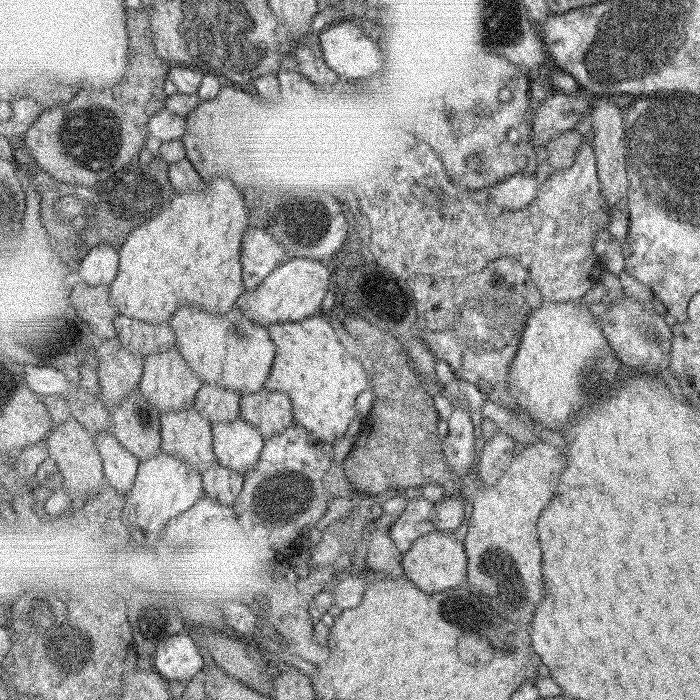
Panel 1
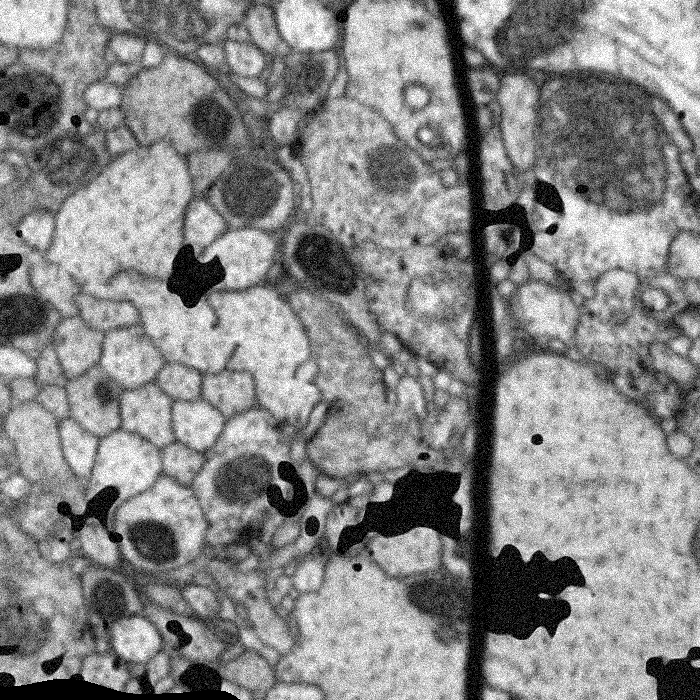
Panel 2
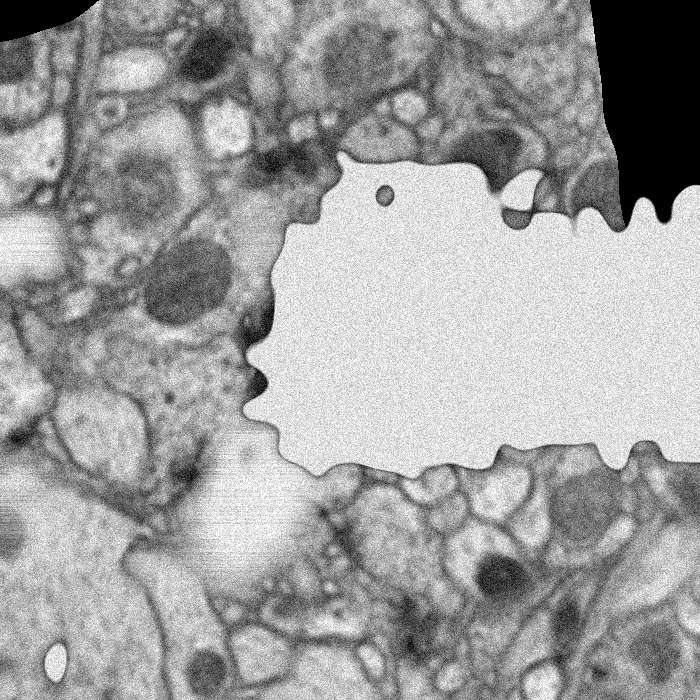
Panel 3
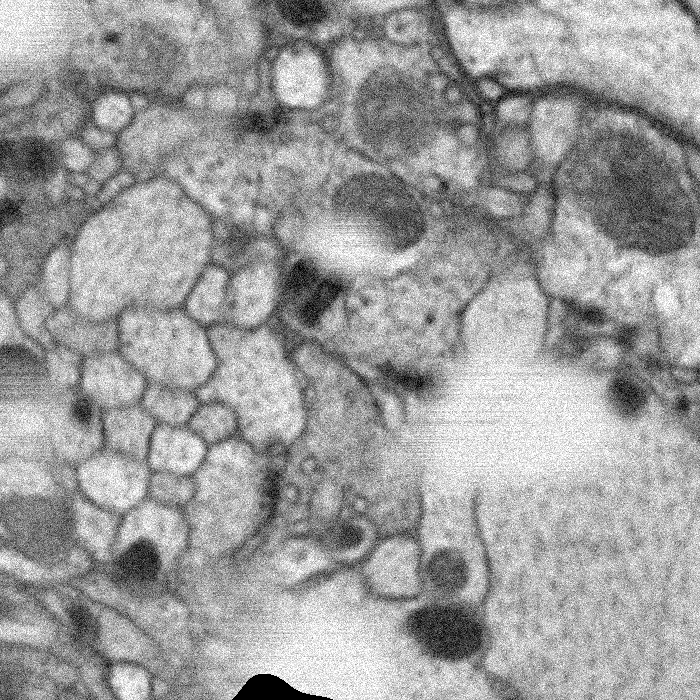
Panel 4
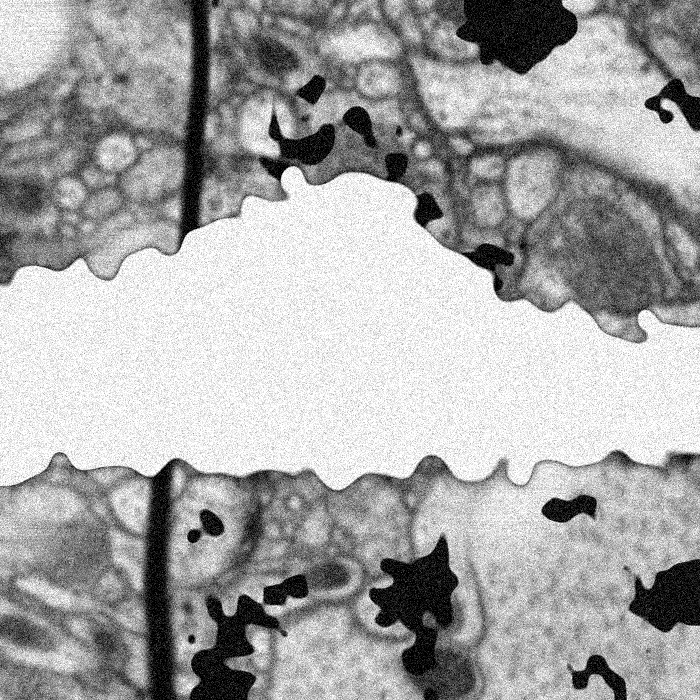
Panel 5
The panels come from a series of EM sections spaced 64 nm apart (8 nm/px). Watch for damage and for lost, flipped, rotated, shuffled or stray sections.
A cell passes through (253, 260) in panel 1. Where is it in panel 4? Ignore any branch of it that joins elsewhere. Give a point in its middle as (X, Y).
(207, 304)

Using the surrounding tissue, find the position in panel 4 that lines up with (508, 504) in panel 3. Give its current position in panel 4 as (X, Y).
(107, 501)

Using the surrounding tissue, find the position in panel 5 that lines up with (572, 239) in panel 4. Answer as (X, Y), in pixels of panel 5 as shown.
(539, 299)

